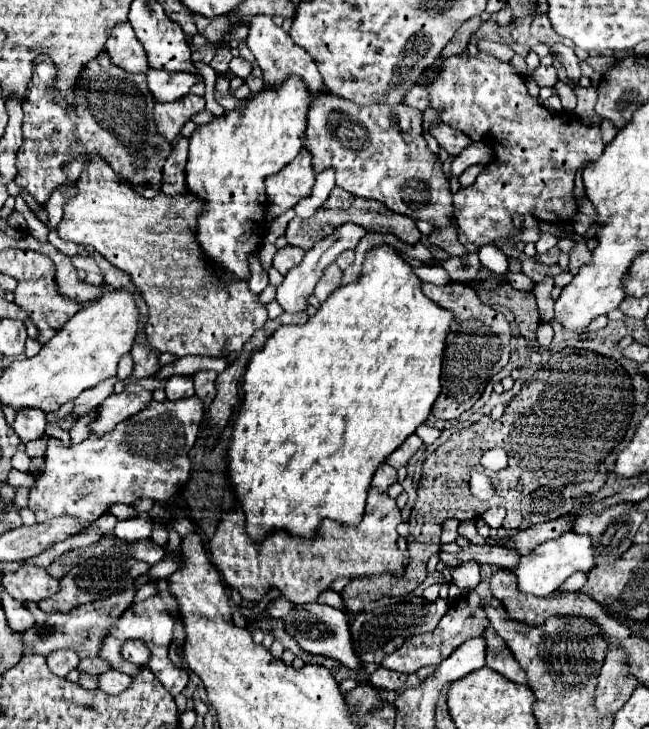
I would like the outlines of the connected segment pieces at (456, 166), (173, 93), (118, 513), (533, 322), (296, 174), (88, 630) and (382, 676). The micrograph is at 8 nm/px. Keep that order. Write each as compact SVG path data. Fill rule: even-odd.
M477 141L475 145L469 145L461 155L455 157L453 167L451 167L451 177L453 177L453 175L459 177L459 175L461 175L469 165L473 165L473 163L487 165L487 163L491 163L491 159L493 159L493 149L491 149L491 145L485 143L485 141Z
M149 69L147 83L155 99L161 103L167 103L167 101L177 101L179 97L187 95L189 89L195 83L203 83L203 79L193 73L165 73L161 69Z
M113 505L111 513L117 517L117 521L125 521L131 517L137 517L137 509L131 505Z
M477 281L473 285L481 297L483 303L487 305L503 305L507 307L521 329L521 335L527 339L536 339L537 325L539 325L539 311L535 305L535 295L533 291L517 291L511 285L501 285L495 291L481 291L477 287Z
M301 149L301 153L285 165L273 177L267 177L267 197L271 205L277 205L281 211L295 207L299 199L307 197L315 185L315 169L313 159L309 157L309 149Z
M127 589L119 595L113 595L113 597L107 597L107 599L101 599L101 601L93 601L93 603L85 603L85 605L79 605L67 613L55 613L55 623L53 625L47 625L47 623L35 623L31 629L19 633L21 641L23 641L23 655L43 655L47 657L49 653L53 651L59 651L59 649L71 649L75 651L81 659L85 657L97 657L99 651L101 651L101 645L103 645L103 639L105 639L105 633L111 629L111 625L125 613L125 609L133 603L133 595L135 595L135 589Z
M379 667L377 671L373 671L373 673L369 675L369 683L371 683L373 687L381 687L381 689L403 689L407 677L409 677L409 675L405 675L405 673L397 673L397 671Z

